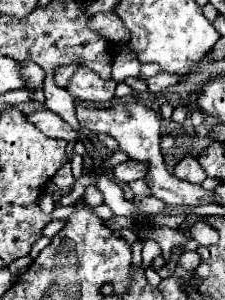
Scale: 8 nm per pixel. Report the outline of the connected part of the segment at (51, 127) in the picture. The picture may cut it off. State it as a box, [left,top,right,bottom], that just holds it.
[28,110,78,142]

